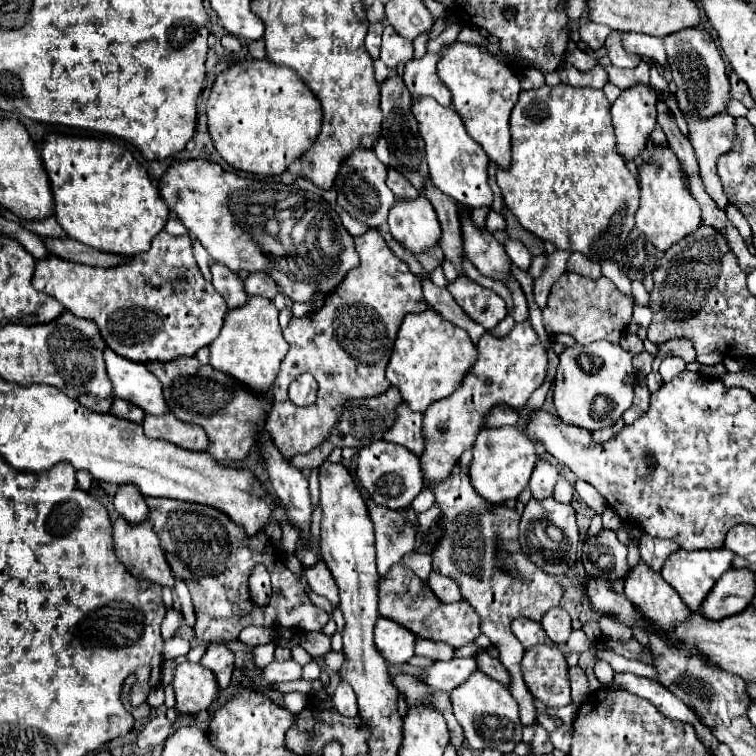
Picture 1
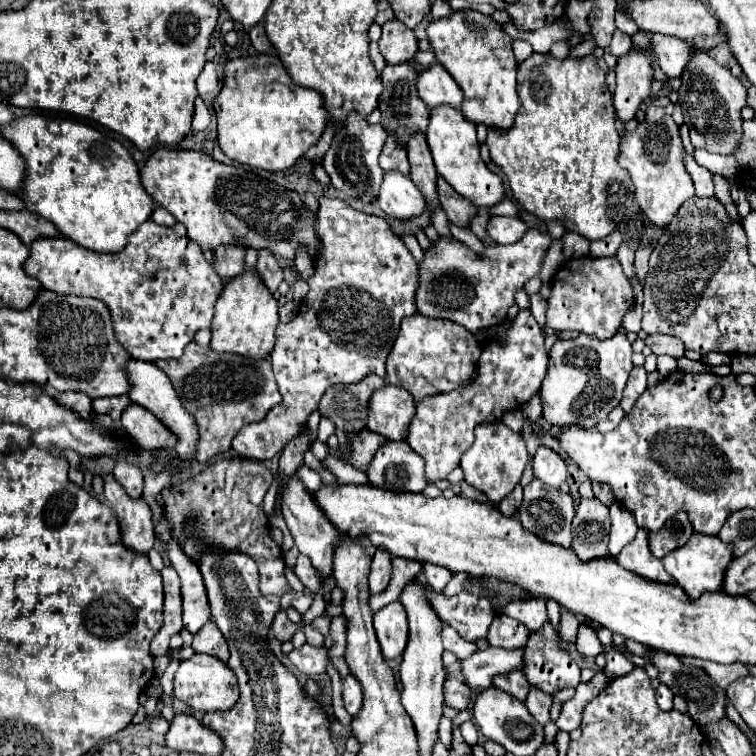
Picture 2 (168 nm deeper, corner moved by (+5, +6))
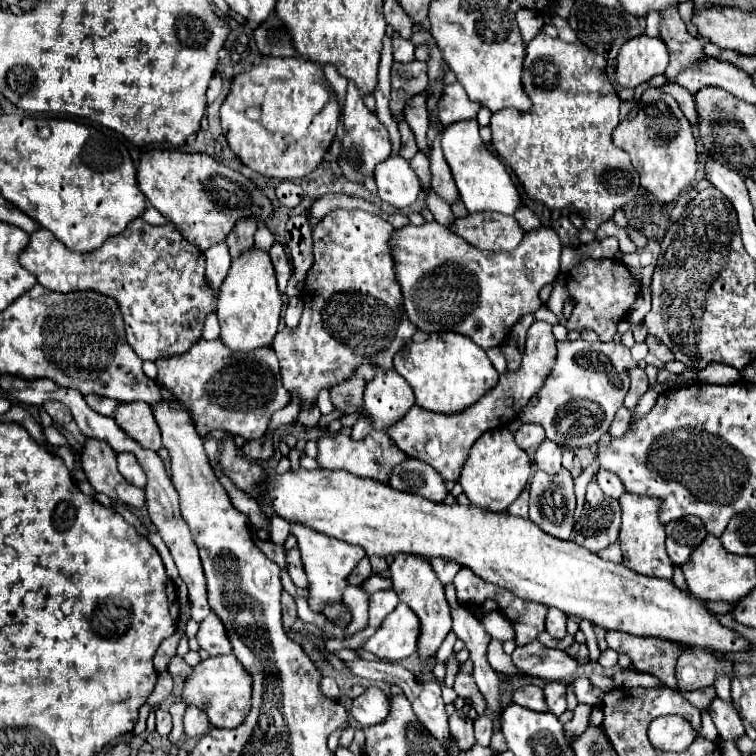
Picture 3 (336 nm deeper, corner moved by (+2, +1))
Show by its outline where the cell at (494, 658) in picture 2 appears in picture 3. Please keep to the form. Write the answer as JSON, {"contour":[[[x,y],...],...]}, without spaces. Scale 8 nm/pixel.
{"contour":[[[533,640],[525,646],[517,646],[511,654],[513,666],[527,678],[539,680],[565,680],[569,682],[579,672],[579,664],[559,648],[547,648]]]}

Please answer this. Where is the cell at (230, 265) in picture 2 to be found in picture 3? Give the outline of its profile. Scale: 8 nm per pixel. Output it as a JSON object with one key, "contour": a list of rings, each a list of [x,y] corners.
{"contour":[[[249,218],[249,220],[237,222],[237,226],[229,232],[229,236],[225,238],[225,244],[229,246],[229,254],[233,260],[253,248],[255,230],[257,230],[257,222],[253,222],[253,218]]]}

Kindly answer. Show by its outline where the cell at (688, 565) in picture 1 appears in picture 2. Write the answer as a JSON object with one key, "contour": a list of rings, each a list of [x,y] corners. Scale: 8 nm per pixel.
{"contour":[[[694,533],[690,537],[690,541],[682,547],[676,549],[674,553],[668,553],[662,561],[666,571],[674,577],[674,581],[692,597],[700,597],[704,591],[720,591],[722,583],[724,583],[724,575],[726,569],[730,565],[730,561],[734,559],[732,553],[732,545],[726,545],[724,541],[720,541],[714,535],[702,535],[702,533]]]}

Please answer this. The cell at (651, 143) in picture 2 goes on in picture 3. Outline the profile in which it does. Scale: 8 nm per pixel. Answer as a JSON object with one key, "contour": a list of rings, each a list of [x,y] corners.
{"contour":[[[649,88],[643,92],[641,102],[637,104],[639,112],[633,120],[623,120],[617,130],[613,132],[613,142],[621,150],[625,150],[631,156],[631,164],[641,176],[641,186],[661,204],[671,204],[687,186],[693,184],[695,172],[697,172],[697,162],[699,162],[699,152],[697,152],[697,140],[693,136],[693,128],[689,120],[683,116],[677,100],[673,96],[667,96],[659,88]]]}

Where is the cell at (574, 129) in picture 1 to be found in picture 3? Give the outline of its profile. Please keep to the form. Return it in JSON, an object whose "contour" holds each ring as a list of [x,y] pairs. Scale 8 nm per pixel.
{"contour":[[[539,32],[527,46],[523,88],[533,102],[531,110],[517,112],[513,108],[503,108],[495,112],[491,116],[491,144],[513,168],[519,184],[531,200],[541,202],[549,210],[565,210],[565,206],[571,206],[571,212],[583,218],[585,228],[595,232],[603,222],[611,220],[617,210],[631,202],[639,190],[639,174],[631,166],[629,156],[611,140],[611,134],[619,124],[621,100],[607,78],[607,62],[581,42],[565,44],[563,40]]]}

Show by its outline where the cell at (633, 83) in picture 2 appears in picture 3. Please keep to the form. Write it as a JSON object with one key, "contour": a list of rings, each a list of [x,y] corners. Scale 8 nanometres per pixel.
{"contour":[[[645,34],[625,42],[617,56],[615,76],[617,82],[625,88],[637,88],[639,84],[649,82],[653,76],[665,72],[669,62],[665,44],[655,36],[649,38]]]}

